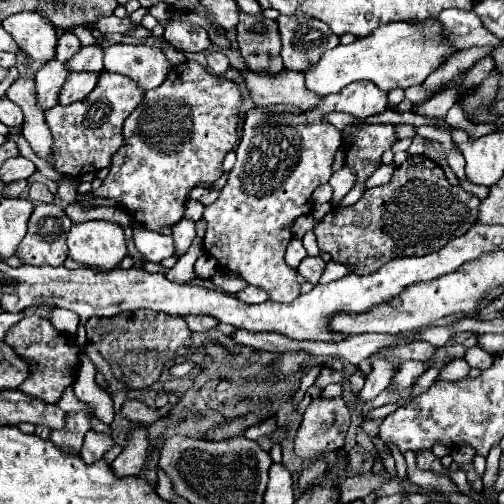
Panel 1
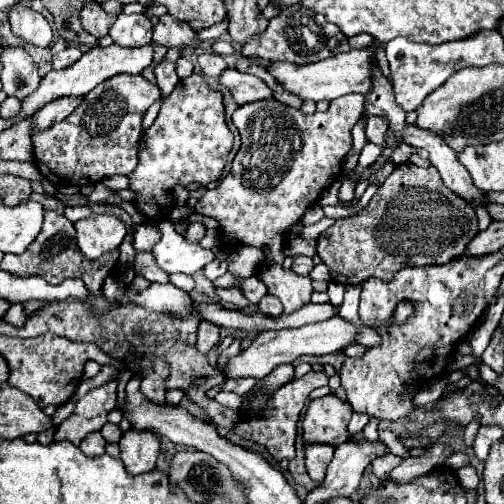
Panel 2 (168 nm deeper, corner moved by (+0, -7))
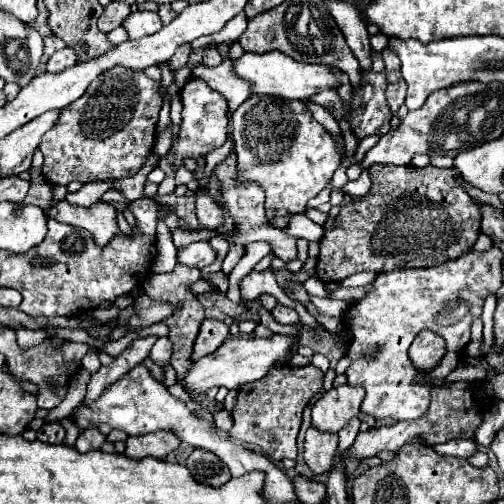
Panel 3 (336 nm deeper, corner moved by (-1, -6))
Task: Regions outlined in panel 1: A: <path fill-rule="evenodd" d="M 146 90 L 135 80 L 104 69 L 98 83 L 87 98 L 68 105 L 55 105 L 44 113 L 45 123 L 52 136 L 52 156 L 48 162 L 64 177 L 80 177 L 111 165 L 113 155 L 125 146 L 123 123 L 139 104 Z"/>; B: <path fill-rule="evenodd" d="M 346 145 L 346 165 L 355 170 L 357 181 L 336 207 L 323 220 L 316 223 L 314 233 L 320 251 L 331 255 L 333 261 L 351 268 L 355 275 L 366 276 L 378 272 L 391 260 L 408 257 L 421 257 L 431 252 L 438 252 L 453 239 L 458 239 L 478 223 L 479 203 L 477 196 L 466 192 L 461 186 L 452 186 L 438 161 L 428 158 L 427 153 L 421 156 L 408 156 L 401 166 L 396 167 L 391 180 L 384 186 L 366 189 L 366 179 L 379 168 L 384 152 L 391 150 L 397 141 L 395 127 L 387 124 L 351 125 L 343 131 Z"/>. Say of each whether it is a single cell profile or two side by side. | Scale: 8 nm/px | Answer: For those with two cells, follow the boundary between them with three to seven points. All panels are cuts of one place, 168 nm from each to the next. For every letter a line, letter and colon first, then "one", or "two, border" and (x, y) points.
A: one
B: two, border (365, 188), (358, 199), (350, 205), (335, 207)

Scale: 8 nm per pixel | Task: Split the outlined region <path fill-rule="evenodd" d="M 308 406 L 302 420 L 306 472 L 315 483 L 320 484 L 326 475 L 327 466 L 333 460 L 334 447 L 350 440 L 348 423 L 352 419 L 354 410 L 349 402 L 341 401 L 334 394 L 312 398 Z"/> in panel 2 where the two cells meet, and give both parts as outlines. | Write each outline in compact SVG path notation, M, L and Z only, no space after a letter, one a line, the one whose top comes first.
M334 394L312 398L302 420L305 444L338 447L350 440L348 423L354 410L349 402L341 401Z
M310 444L305 447L306 472L315 483L323 482L327 466L333 460L334 448L330 445Z

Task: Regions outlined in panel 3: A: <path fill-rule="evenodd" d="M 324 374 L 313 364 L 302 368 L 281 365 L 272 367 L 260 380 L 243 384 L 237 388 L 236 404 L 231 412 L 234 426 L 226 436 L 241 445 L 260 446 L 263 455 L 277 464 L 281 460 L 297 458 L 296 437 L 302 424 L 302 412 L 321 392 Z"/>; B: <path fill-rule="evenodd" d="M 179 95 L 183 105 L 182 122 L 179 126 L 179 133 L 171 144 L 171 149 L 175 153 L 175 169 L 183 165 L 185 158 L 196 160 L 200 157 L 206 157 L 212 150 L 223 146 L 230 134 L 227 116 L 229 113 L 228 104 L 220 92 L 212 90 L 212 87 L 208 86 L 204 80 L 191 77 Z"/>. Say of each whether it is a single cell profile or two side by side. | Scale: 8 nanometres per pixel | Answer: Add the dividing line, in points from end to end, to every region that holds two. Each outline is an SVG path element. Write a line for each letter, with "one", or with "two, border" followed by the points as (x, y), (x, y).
A: one
B: one

